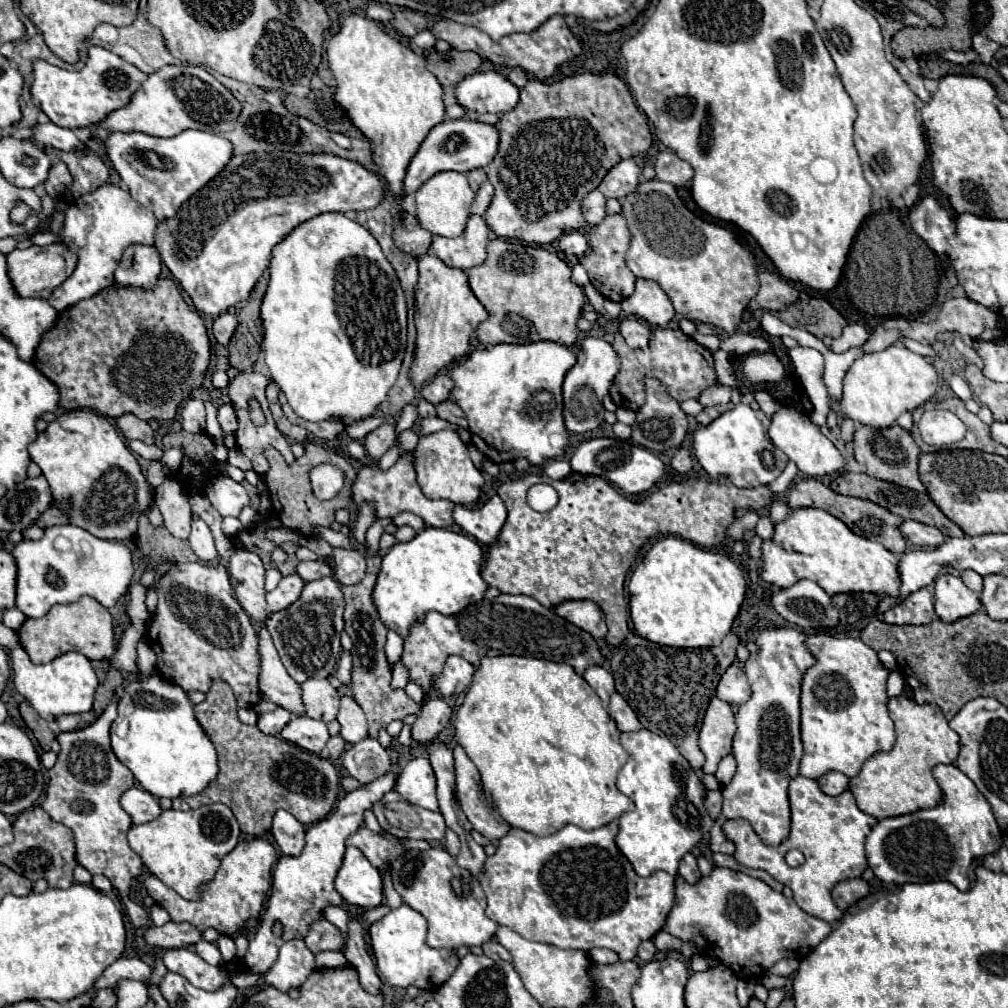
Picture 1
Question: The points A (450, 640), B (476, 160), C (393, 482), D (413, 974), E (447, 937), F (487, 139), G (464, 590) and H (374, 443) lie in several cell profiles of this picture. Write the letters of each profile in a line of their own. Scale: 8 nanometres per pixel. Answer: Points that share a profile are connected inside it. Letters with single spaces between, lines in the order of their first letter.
A
B F
C
D
E
G
H

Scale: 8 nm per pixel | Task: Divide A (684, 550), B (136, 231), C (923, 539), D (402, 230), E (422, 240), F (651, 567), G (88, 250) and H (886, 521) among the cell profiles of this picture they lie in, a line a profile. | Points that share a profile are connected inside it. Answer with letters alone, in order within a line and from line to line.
A F
B G
C
D E
H

